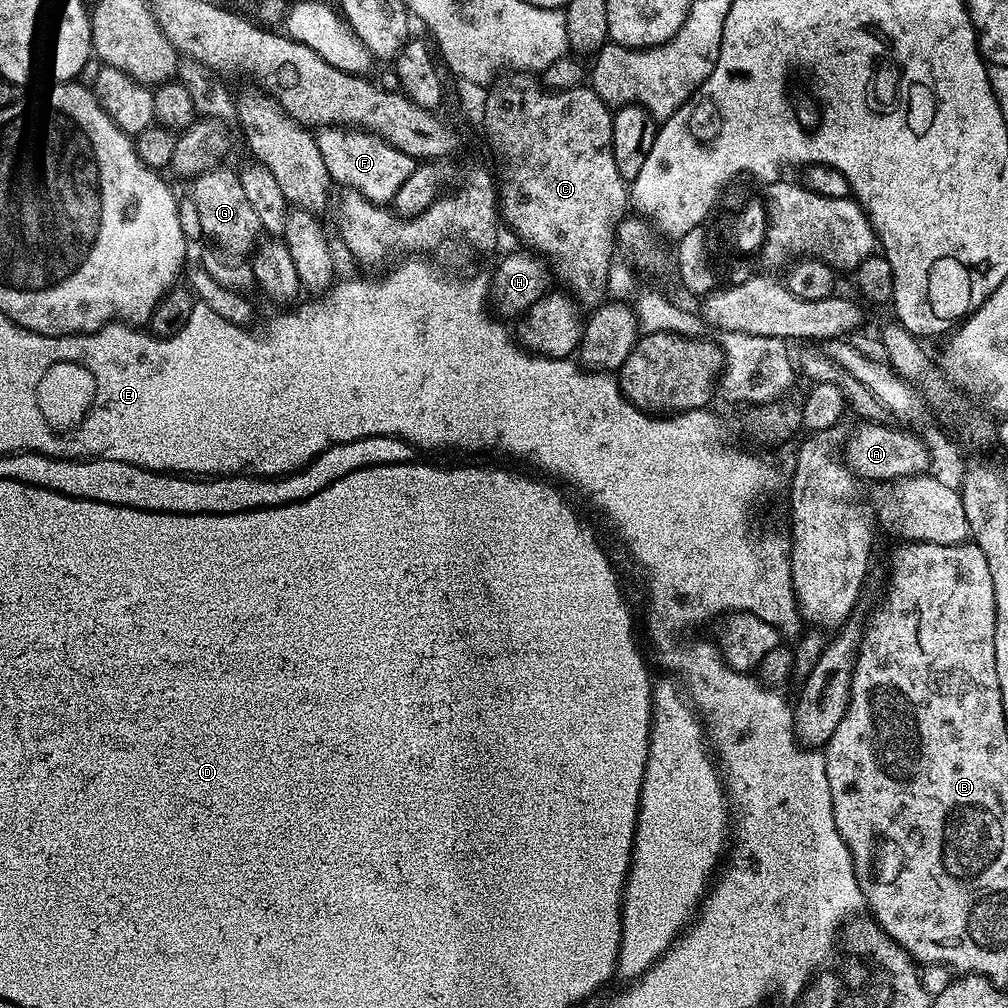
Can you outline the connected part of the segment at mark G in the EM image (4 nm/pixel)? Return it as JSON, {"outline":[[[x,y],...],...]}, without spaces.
{"outline":[[[218,168],[195,179],[192,200],[203,232],[228,253],[225,255],[246,258],[257,249],[264,231],[258,212],[242,187],[239,173],[224,169]]]}

